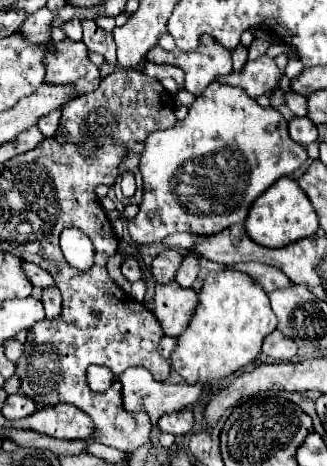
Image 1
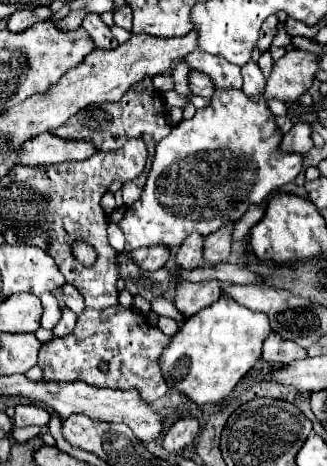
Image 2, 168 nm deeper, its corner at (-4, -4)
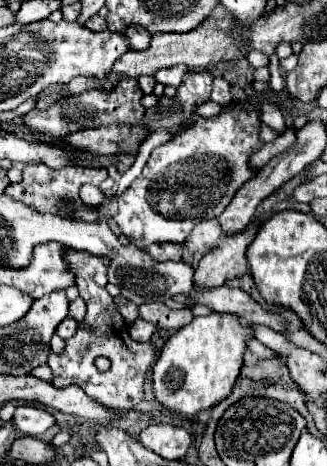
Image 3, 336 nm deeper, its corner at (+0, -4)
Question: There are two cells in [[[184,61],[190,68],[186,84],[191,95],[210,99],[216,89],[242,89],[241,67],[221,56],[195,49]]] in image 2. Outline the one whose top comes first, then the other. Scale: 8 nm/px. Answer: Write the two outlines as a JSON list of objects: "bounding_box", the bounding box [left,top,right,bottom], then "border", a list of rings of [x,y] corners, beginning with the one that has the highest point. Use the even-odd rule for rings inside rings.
[{"bounding_box":[184,49,242,89],"border":[[[195,49],[185,56],[184,61],[190,69],[210,78],[216,89],[242,89],[241,67],[231,64],[221,56]]]},{"bounding_box":[186,69,216,99],"border":[[[189,69],[188,78],[186,79],[191,95],[198,95],[210,99],[216,90],[213,82],[201,72]]]}]

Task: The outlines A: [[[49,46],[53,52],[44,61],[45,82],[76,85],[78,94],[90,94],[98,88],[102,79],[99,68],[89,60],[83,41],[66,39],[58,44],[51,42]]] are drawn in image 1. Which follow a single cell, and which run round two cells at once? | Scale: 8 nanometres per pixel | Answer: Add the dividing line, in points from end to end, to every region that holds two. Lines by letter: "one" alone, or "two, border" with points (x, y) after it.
A: one

